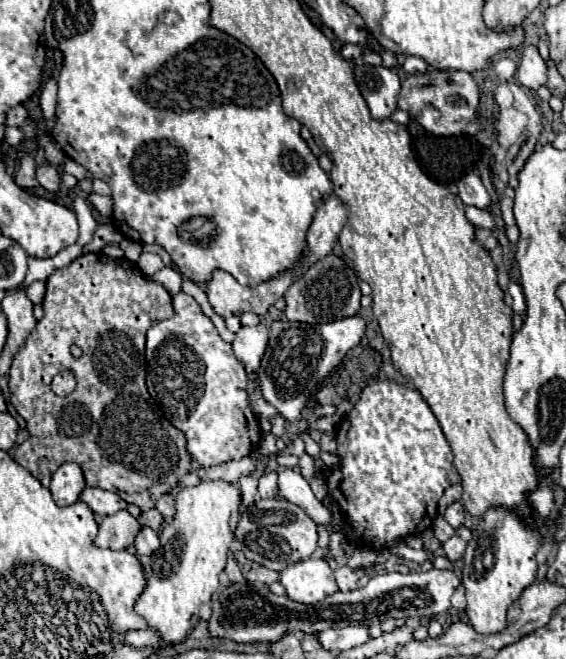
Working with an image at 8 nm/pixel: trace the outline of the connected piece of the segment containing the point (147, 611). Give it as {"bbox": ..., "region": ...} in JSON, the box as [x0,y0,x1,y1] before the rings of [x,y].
{"bbox":[135,480,241,642],"region":[[[201,480],[191,488],[181,488],[175,496],[177,512],[161,530],[161,546],[149,558],[147,590],[139,596],[135,612],[169,642],[183,642],[187,630],[199,620],[199,606],[209,602],[219,588],[219,574],[225,568],[227,548],[239,520],[241,492],[225,480]]]}

